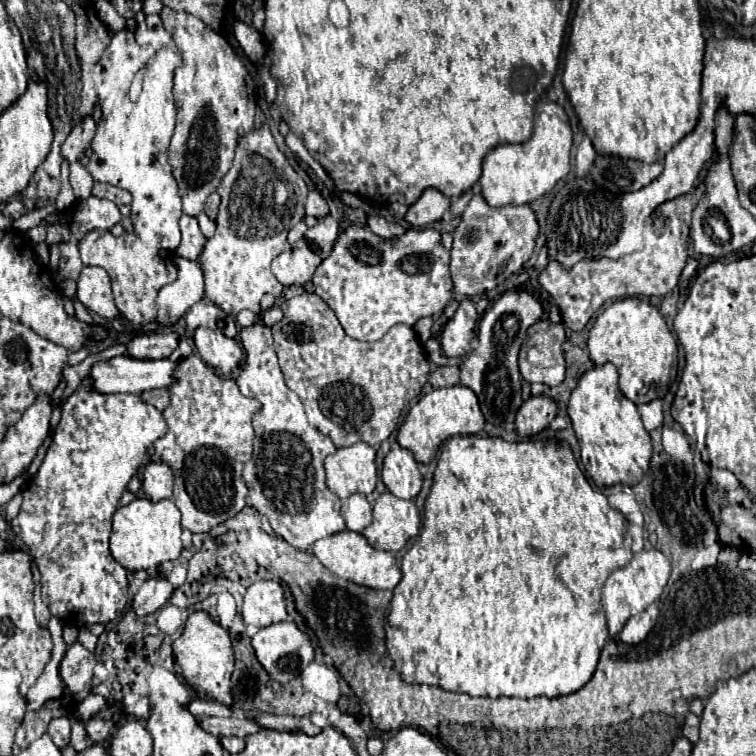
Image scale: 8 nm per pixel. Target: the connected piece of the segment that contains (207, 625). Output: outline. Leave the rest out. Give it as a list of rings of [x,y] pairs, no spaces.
[[[204,610],[192,612],[186,620],[182,636],[172,642],[172,648],[174,660],[180,666],[184,680],[198,692],[200,698],[214,698],[228,706],[232,704],[230,676],[234,670],[234,650],[230,632],[226,628],[222,628],[216,620],[212,620],[210,614]]]

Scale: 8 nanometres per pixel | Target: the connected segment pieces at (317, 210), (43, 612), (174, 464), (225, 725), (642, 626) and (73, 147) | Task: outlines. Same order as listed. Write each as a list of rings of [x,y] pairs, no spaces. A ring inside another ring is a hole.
[[[312,189],[308,193],[306,200],[306,216],[316,216],[316,218],[324,218],[328,216],[329,207],[321,192],[317,189]]]
[[[36,586],[36,592],[34,592],[34,604],[36,604],[36,620],[40,624],[42,630],[48,628],[48,620],[50,620],[50,610],[48,606],[40,600],[40,588]]]
[[[192,354],[180,360],[180,370],[176,370],[176,386],[170,386],[170,406],[164,410],[168,422],[168,434],[154,442],[152,456],[166,462],[174,472],[174,504],[182,512],[182,528],[190,532],[210,532],[214,526],[226,522],[230,516],[238,514],[246,502],[244,496],[248,488],[242,480],[242,468],[252,458],[252,414],[260,408],[254,398],[240,394],[232,378],[220,378],[208,364],[200,360],[198,354]]]
[[[202,718],[200,726],[204,726],[204,730],[208,730],[210,734],[222,738],[222,736],[238,736],[238,738],[246,738],[250,734],[256,734],[260,730],[260,726],[252,720],[242,720],[242,718]]]
[[[652,604],[652,606],[648,606],[648,610],[632,616],[632,618],[624,624],[624,628],[622,628],[622,632],[618,634],[618,638],[620,638],[624,644],[638,644],[638,642],[642,642],[642,640],[648,636],[648,632],[654,628],[656,618],[658,618],[658,608]]]
[[[92,116],[84,118],[84,122],[80,122],[80,126],[74,126],[72,132],[70,132],[70,136],[62,144],[62,158],[68,164],[82,160],[84,154],[86,154],[86,150],[90,148],[94,132],[96,132],[96,124],[94,124]]]

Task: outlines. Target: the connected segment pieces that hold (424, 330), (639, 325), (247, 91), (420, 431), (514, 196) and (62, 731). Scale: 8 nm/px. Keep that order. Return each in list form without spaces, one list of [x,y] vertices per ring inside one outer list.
[[[420,318],[420,320],[414,324],[414,330],[418,332],[420,342],[426,342],[432,338],[432,324],[434,324],[432,318]]]
[[[622,298],[612,302],[592,324],[587,347],[594,364],[612,362],[620,374],[620,390],[634,404],[646,402],[640,396],[644,386],[656,390],[662,384],[670,384],[674,378],[678,342],[672,338],[662,314],[644,298]]]
[[[164,8],[160,18],[182,56],[182,66],[176,68],[174,76],[178,116],[168,148],[168,162],[178,182],[184,214],[198,216],[206,198],[230,170],[238,138],[254,126],[256,104],[250,102],[250,96],[256,92],[256,84],[230,42],[226,42],[226,38],[206,26],[200,18],[172,8]]]
[[[446,386],[432,390],[430,394],[422,396],[416,404],[412,404],[410,412],[404,418],[404,424],[398,430],[398,444],[414,454],[418,462],[428,464],[440,444],[452,436],[460,434],[478,434],[484,428],[484,414],[480,410],[476,394],[466,386]]]
[[[540,100],[536,106],[534,134],[522,144],[504,144],[488,152],[482,166],[480,186],[490,206],[520,206],[530,204],[536,198],[550,192],[570,172],[572,130],[564,108],[558,102]]]
[[[68,716],[52,718],[48,724],[48,734],[58,748],[64,748],[70,742],[70,720],[68,720]]]

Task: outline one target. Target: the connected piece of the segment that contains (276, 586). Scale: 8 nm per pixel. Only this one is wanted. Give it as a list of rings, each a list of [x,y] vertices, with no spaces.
[[[260,580],[248,586],[242,604],[242,618],[246,626],[256,628],[288,620],[282,584],[276,580]]]

